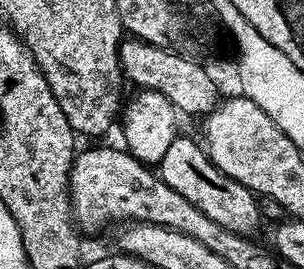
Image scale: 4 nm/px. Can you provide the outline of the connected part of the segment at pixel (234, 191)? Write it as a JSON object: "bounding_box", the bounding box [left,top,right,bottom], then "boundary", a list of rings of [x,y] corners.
{"bounding_box":[158,137,260,237],"boundary":[[[177,137],[166,155],[158,162],[158,174],[170,189],[182,193],[190,205],[202,209],[210,221],[230,233],[252,237],[260,227],[260,211],[256,208],[257,196],[246,185],[234,181],[222,169],[218,169],[208,157],[208,152],[199,142]]]}

